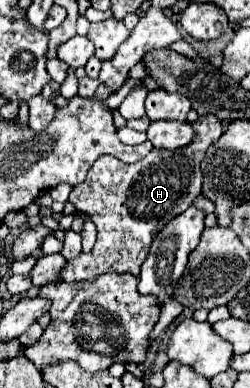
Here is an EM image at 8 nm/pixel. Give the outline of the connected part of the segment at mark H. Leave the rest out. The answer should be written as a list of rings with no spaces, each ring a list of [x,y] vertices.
[[[216,114],[198,116],[192,122],[194,140],[180,150],[152,148],[150,154],[134,164],[102,154],[90,168],[86,180],[72,188],[70,204],[90,214],[98,228],[98,240],[90,254],[80,254],[66,262],[62,280],[66,282],[94,282],[98,274],[132,272],[140,274],[140,266],[150,250],[150,242],[174,214],[190,208],[196,196],[202,194],[202,168],[200,162],[206,150],[224,132],[222,120]]]

